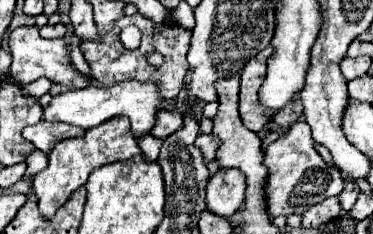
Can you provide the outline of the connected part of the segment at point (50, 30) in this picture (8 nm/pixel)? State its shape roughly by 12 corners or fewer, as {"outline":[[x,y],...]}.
{"outline":[[60,22],[40,28],[42,38],[66,36],[66,26]]}

